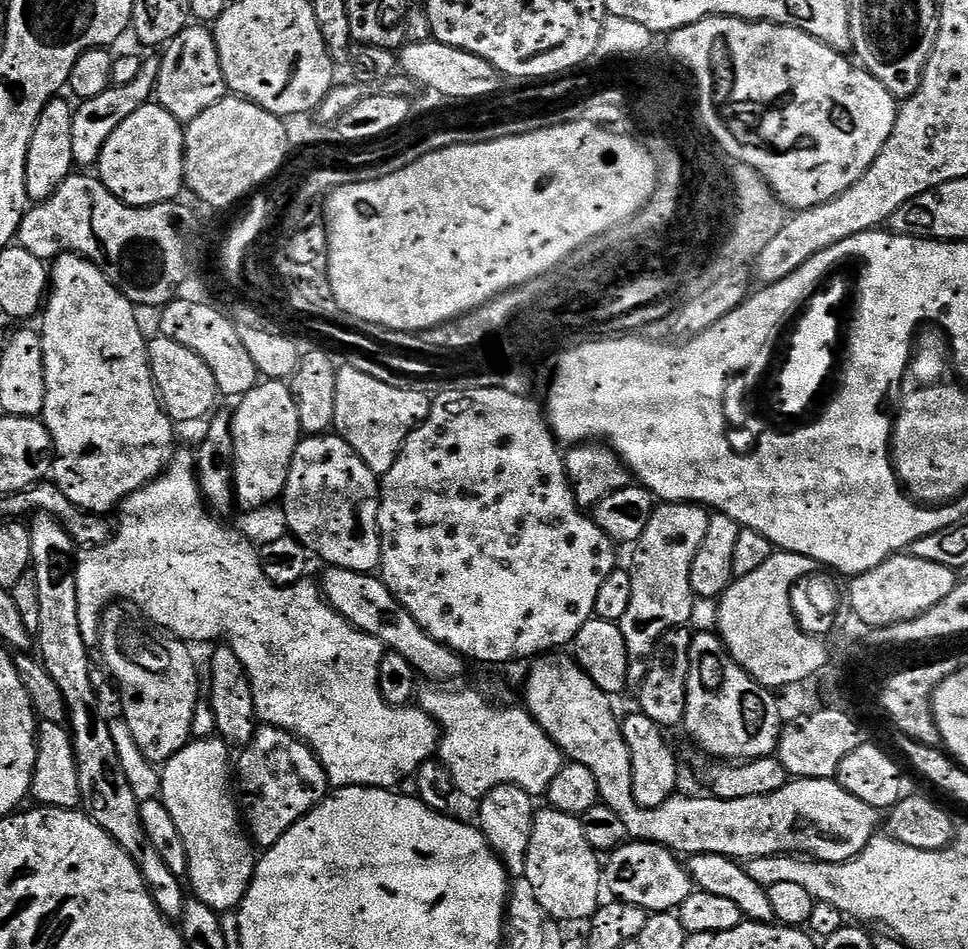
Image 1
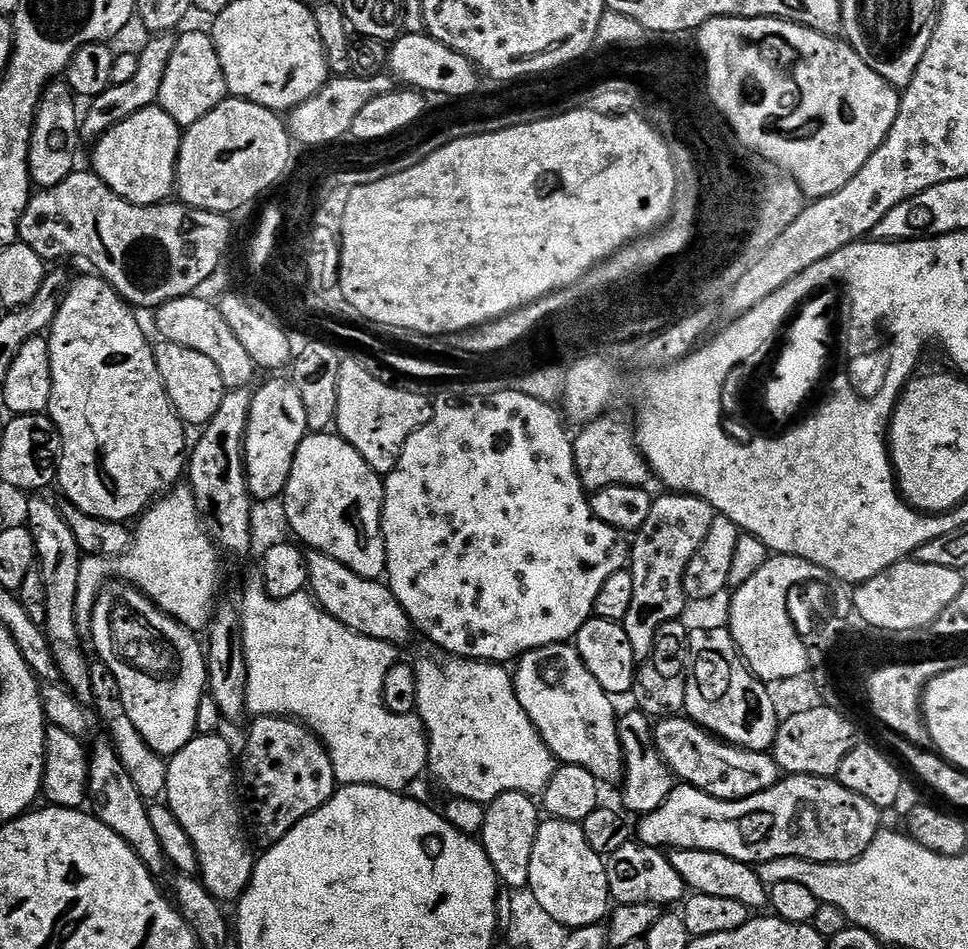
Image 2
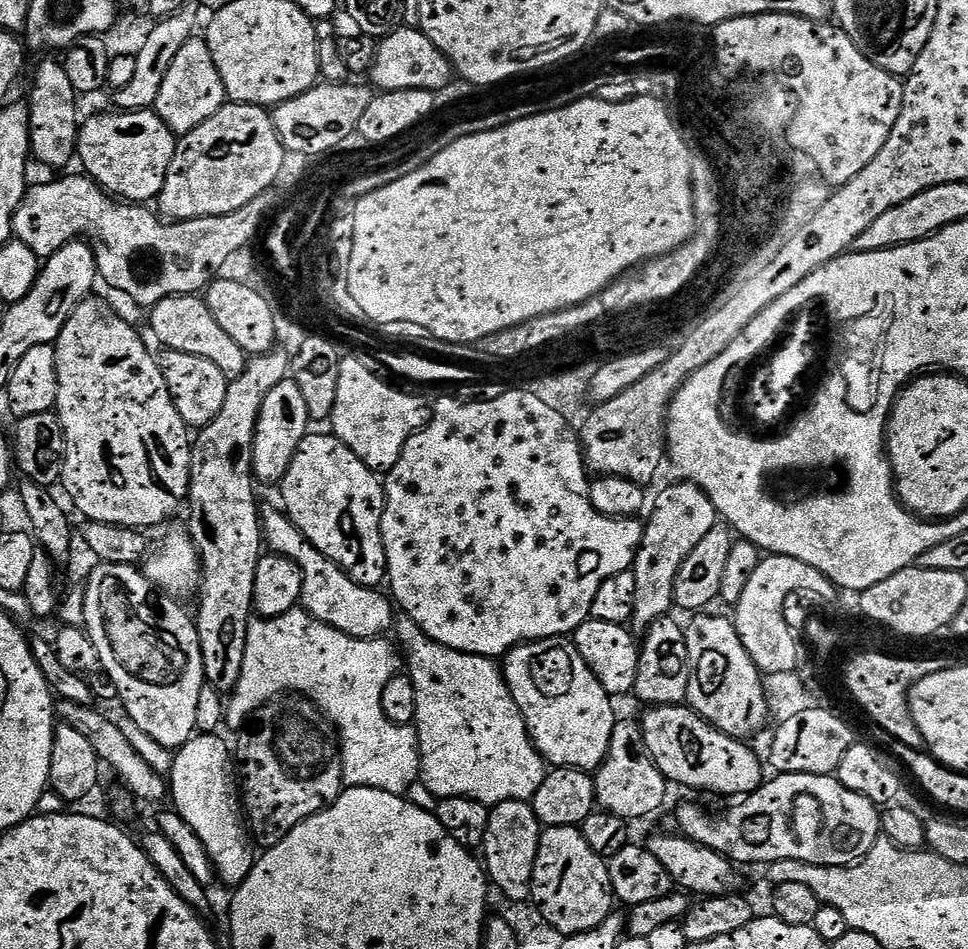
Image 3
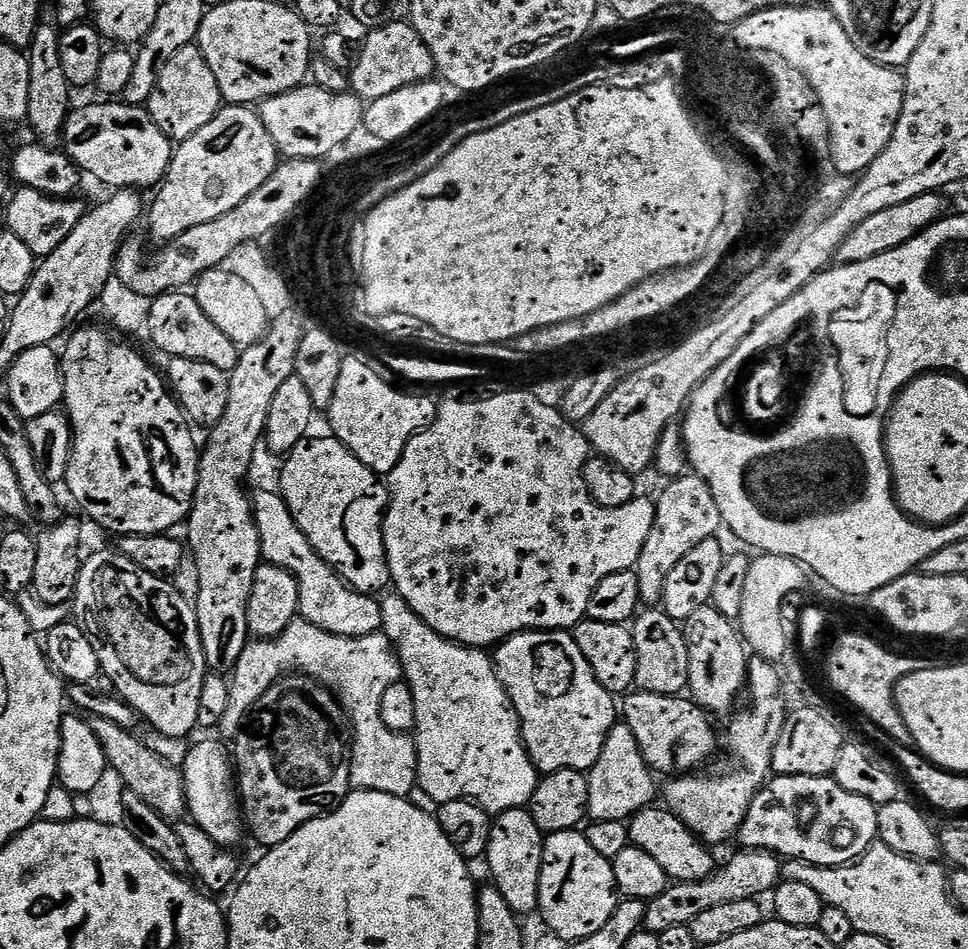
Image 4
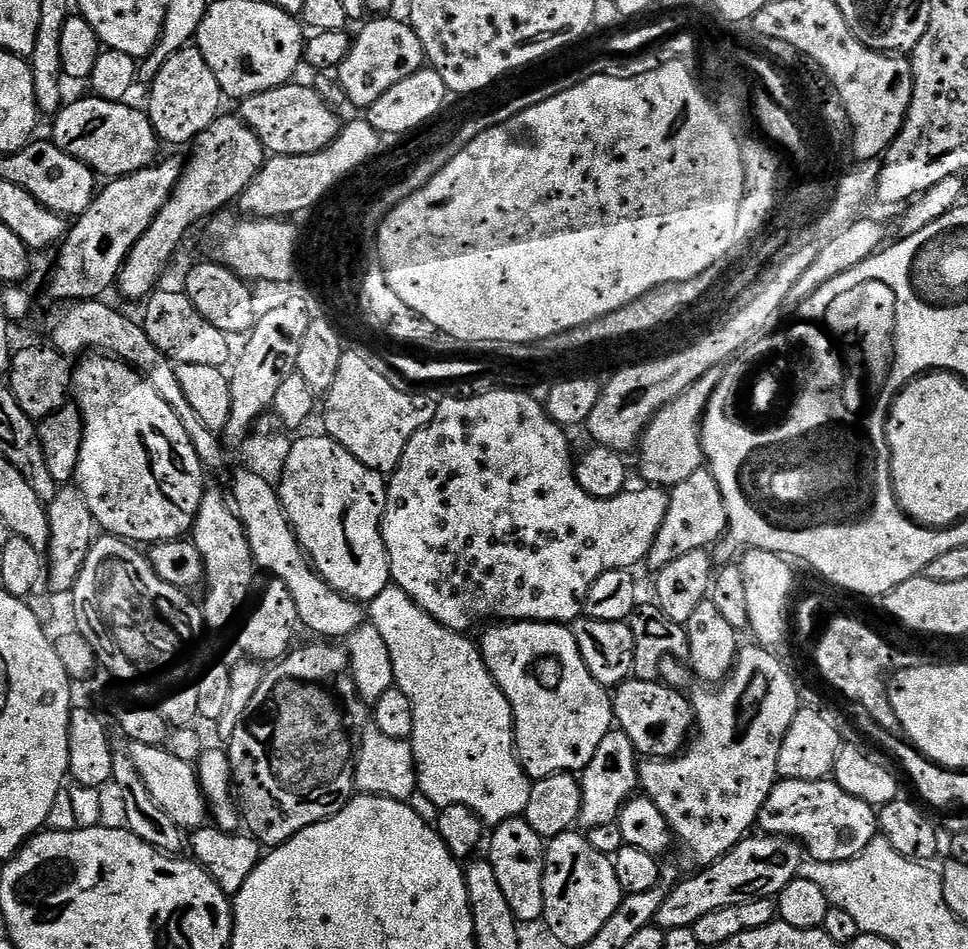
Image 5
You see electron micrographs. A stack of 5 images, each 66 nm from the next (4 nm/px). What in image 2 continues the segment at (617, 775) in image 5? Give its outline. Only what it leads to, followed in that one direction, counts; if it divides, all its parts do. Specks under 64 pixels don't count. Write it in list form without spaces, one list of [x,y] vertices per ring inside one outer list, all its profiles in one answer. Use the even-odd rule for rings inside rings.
[[[639,710],[631,711],[625,716],[623,713],[616,721],[620,739],[618,751],[624,762],[622,789],[624,788],[625,806],[623,807],[629,813],[647,814],[658,810],[658,806],[666,802],[666,798],[672,793],[674,787],[674,777],[672,771],[668,769],[667,762],[662,758],[662,754],[658,754],[653,721]]]

